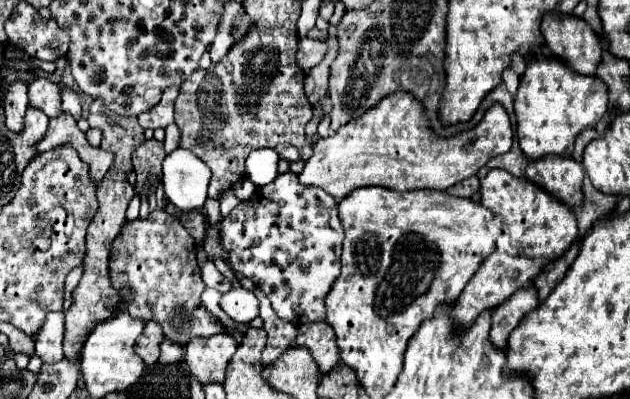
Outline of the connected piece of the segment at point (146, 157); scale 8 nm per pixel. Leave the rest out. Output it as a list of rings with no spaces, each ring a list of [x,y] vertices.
[[[150,139],[144,141],[138,149],[134,149],[132,153],[132,165],[134,165],[134,173],[136,173],[136,185],[134,191],[138,197],[150,197],[156,187],[162,181],[162,173],[160,173],[160,165],[164,161],[166,153],[160,141]]]

